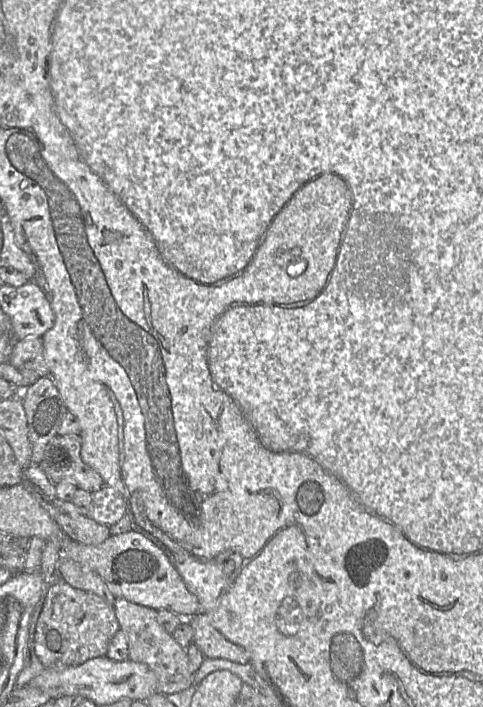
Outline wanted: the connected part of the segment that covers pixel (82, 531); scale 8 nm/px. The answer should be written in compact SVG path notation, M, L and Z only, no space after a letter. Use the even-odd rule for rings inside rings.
M27 481L22 483L44 508L61 530L71 539L85 545L99 545L110 534L109 527L81 514L72 502L49 497Z

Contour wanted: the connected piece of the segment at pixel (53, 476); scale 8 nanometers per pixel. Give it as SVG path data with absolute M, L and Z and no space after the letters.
M58 434L46 446L38 466L55 486L61 482L70 482L78 489L93 494L105 484L99 473L83 461L81 448L80 434Z

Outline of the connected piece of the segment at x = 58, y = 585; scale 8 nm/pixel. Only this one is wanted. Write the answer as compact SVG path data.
M58 578L48 589L39 614L34 650L45 668L63 669L106 656L109 643L120 630L114 607L98 595L76 589Z

